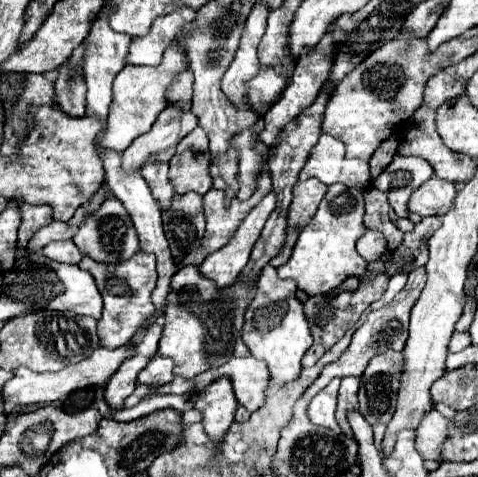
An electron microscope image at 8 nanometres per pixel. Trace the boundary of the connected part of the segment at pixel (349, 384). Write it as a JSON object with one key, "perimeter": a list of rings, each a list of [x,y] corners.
{"perimeter":[[[345,377],[341,381],[341,387],[339,387],[339,403],[337,403],[337,423],[341,427],[341,431],[347,435],[347,437],[353,437],[351,433],[351,427],[345,419],[345,413],[349,409],[357,409],[357,391],[359,391],[359,379],[355,377]]]}

